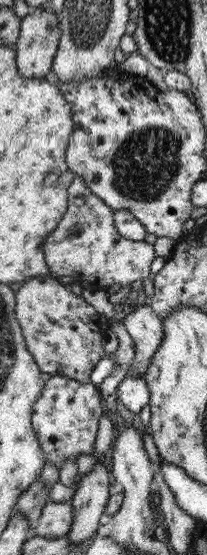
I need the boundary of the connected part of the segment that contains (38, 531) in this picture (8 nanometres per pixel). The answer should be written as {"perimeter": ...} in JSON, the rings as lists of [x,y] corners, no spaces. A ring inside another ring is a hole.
{"perimeter":[[[49,500],[45,506],[42,506],[41,514],[32,527],[32,532],[34,535],[45,538],[60,537],[68,532],[72,520],[72,505]]]}

